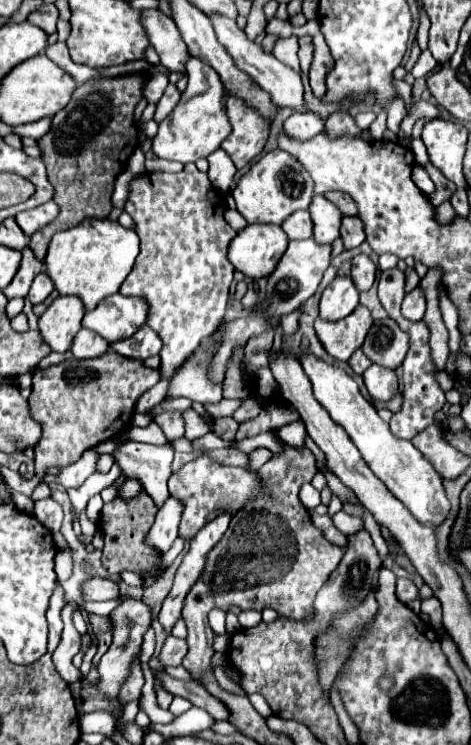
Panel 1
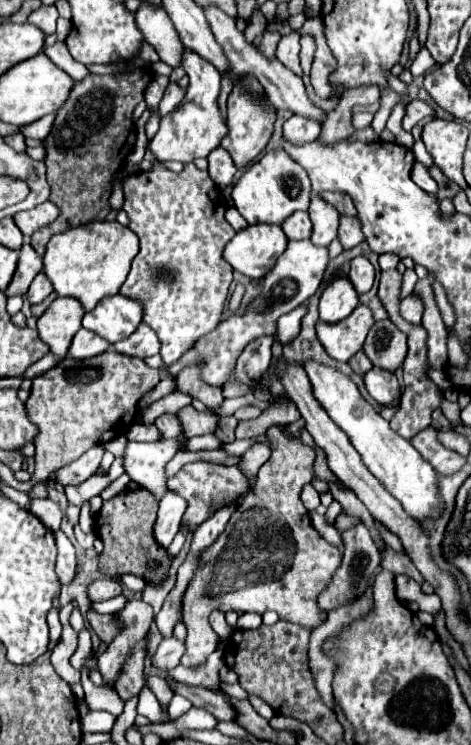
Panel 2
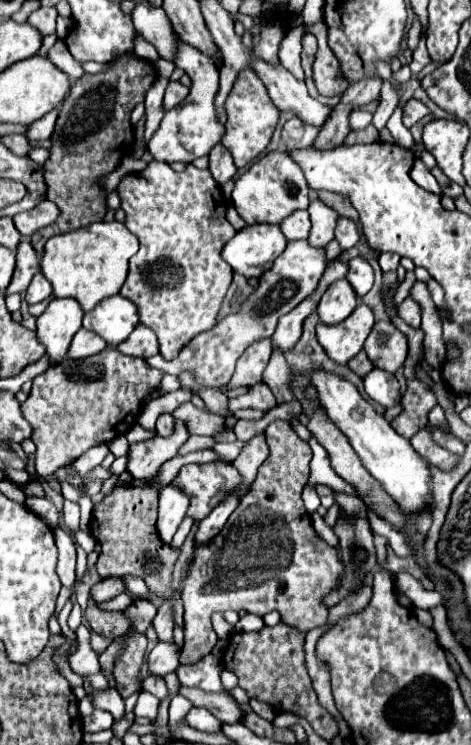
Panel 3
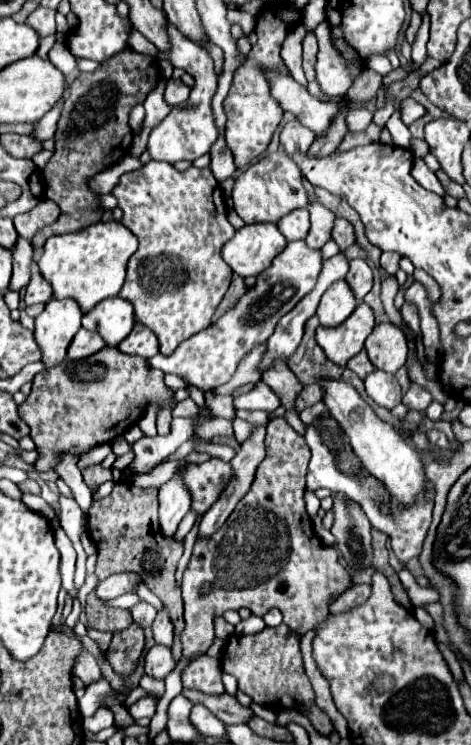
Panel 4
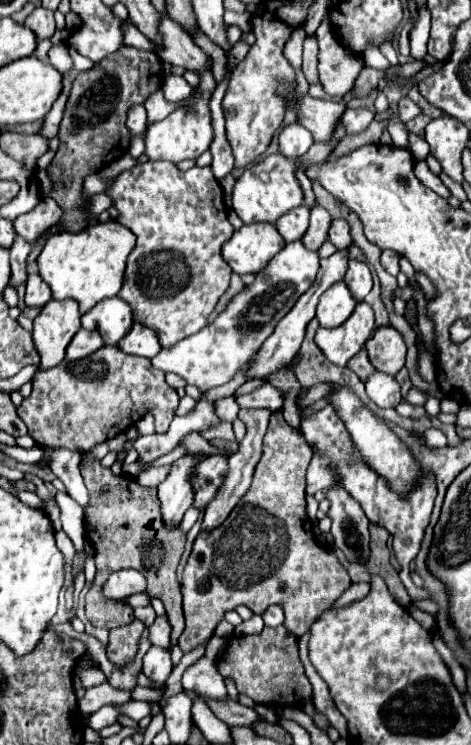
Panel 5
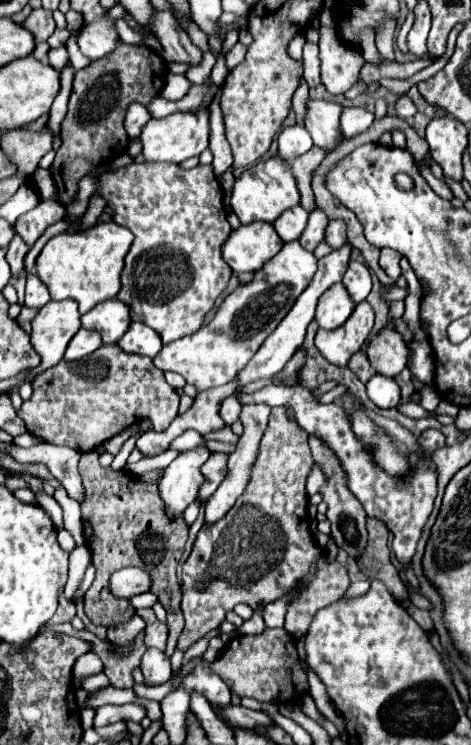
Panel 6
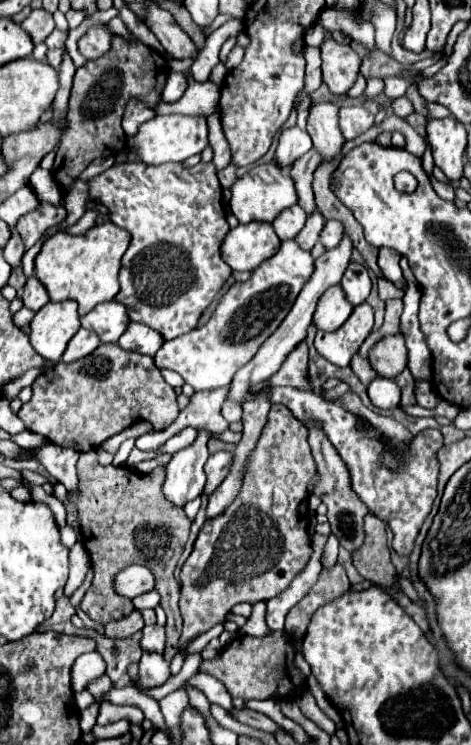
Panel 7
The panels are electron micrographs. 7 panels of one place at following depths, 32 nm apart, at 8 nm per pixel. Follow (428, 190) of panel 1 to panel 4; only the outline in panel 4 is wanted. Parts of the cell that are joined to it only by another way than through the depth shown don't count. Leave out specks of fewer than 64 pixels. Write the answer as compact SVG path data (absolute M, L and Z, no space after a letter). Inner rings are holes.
M416 158L416 160L414 160L412 178L414 178L422 188L426 188L426 190L430 190L430 192L436 192L438 196L444 196L444 188L442 188L442 184L440 184L438 178L434 176L434 172L428 170L428 166L424 164L422 158Z

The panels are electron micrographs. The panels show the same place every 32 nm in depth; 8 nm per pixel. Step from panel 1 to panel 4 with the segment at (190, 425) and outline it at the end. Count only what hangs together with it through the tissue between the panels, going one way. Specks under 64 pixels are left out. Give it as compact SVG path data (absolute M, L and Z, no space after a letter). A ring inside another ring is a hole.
M186 398L184 402L180 402L180 404L172 410L172 414L178 416L178 418L192 418L192 416L198 416L200 410L198 410L198 406L192 402L192 398ZM212 416L204 422L198 424L196 434L202 438L216 438L216 436L232 436L232 422L230 420L220 420L218 416Z

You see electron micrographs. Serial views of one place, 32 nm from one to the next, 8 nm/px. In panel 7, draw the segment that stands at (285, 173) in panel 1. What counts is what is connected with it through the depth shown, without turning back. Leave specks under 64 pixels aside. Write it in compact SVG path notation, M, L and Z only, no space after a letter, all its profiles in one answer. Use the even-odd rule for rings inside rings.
M266 162L266 164L254 166L234 182L230 208L232 208L232 214L240 220L240 224L248 224L254 220L272 222L282 210L294 206L296 202L298 202L298 196L296 196L294 180L290 176L290 168L282 168L276 162Z

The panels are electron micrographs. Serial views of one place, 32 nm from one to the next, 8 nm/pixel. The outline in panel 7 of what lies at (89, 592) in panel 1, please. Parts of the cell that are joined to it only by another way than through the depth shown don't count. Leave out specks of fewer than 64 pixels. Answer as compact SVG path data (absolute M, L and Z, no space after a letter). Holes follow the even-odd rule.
M134 564L114 576L114 588L116 588L116 594L126 596L126 598L134 598L134 596L144 594L154 588L154 576L148 568Z

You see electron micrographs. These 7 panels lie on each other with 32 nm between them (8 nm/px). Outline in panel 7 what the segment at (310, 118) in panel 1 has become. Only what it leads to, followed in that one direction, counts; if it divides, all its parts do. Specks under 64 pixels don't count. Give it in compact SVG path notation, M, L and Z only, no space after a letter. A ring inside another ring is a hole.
M298 126L286 128L280 132L278 138L278 150L276 150L276 160L282 166L292 166L292 162L306 154L312 148L312 140L306 130L300 130Z

